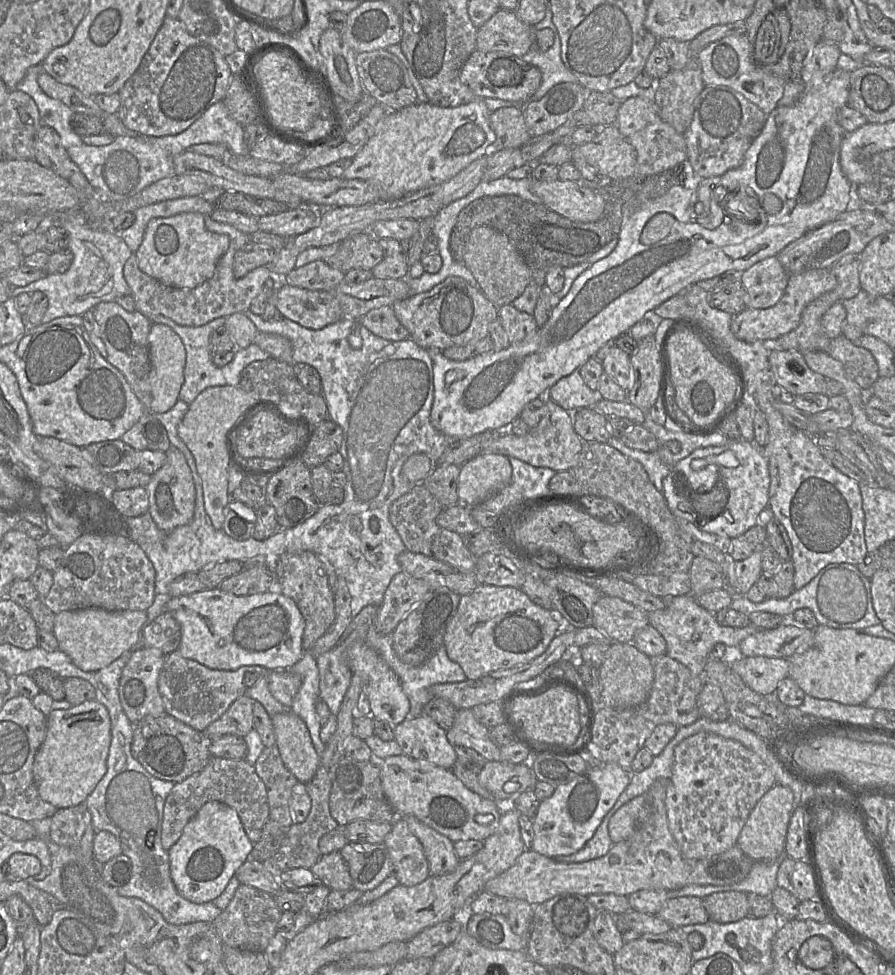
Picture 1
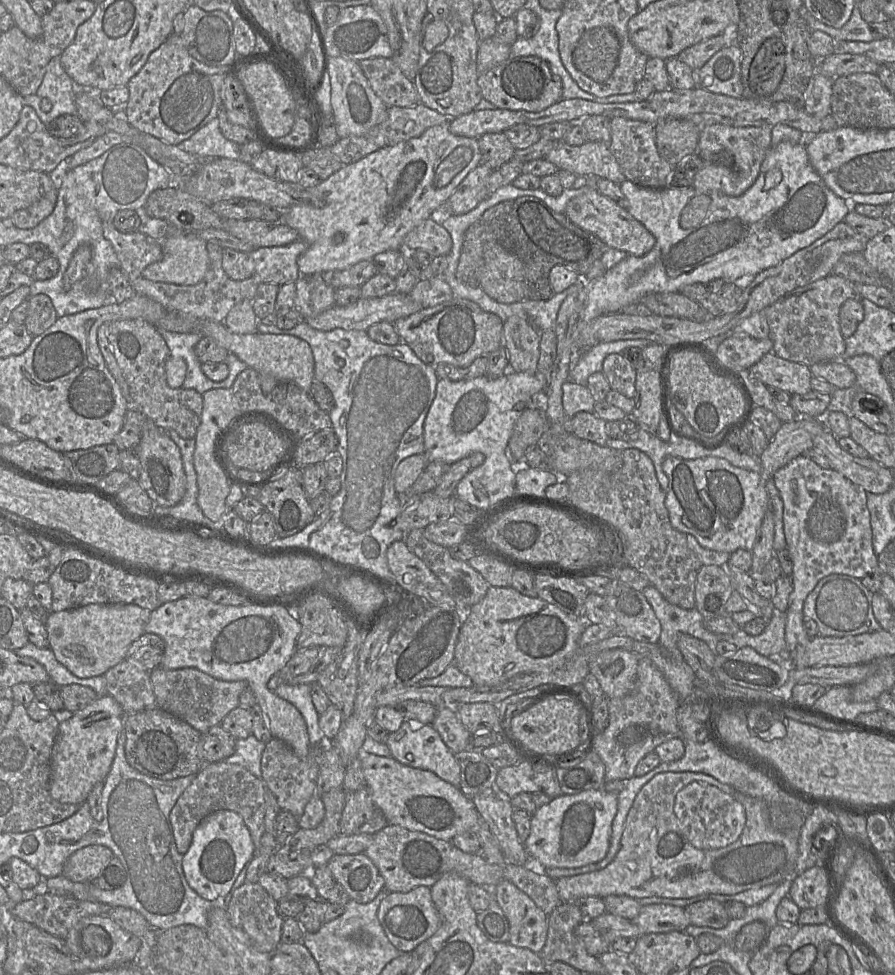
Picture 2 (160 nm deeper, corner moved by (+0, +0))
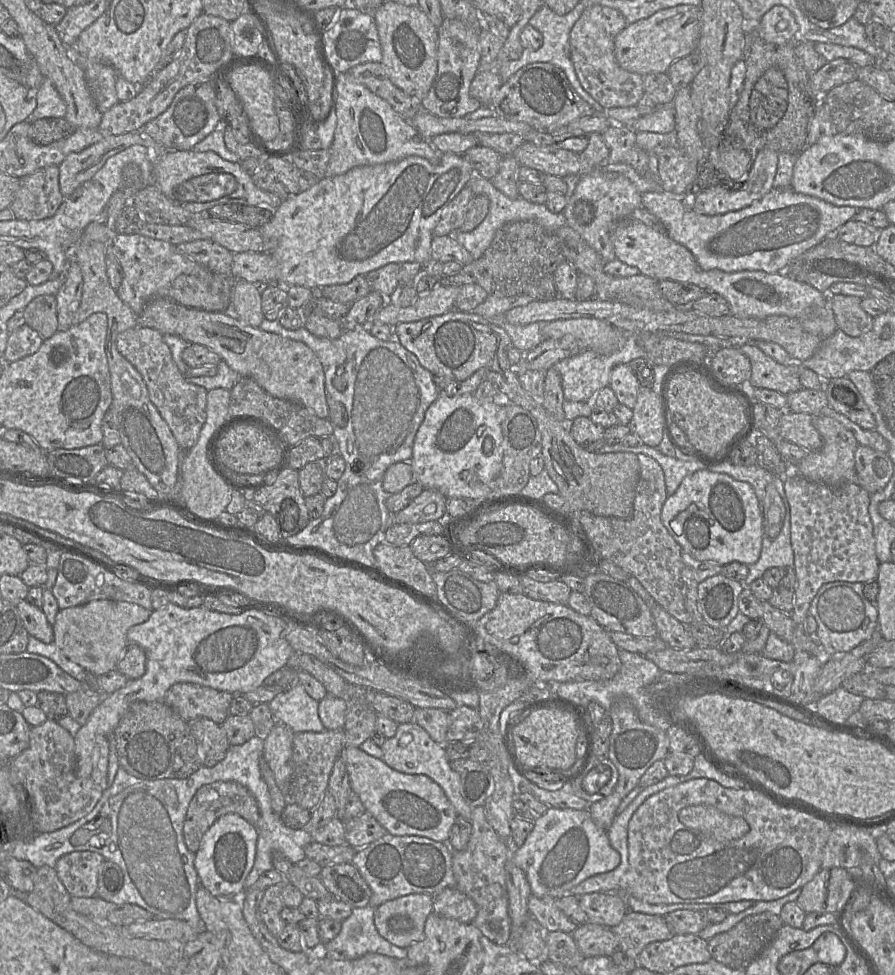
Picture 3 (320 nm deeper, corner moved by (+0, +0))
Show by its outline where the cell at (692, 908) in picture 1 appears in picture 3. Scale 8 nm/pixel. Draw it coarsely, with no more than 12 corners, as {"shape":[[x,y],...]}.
{"shape":[[628,911],[611,928],[618,949],[639,956],[673,936],[664,916]]}

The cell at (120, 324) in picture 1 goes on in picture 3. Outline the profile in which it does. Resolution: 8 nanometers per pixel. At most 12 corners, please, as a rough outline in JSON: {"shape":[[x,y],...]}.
{"shape":[[121,332],[141,374],[181,450],[196,444],[208,391],[179,371],[161,332]]}

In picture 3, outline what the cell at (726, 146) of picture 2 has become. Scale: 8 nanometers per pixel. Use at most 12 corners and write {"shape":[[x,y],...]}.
{"shape":[[760,150],[745,182],[705,189],[688,207],[709,216],[748,207],[773,189],[777,151]]}

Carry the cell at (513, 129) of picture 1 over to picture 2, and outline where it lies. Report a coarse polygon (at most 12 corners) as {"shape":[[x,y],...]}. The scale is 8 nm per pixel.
{"shape":[[504,132],[478,138],[482,162],[493,170],[516,148]]}

